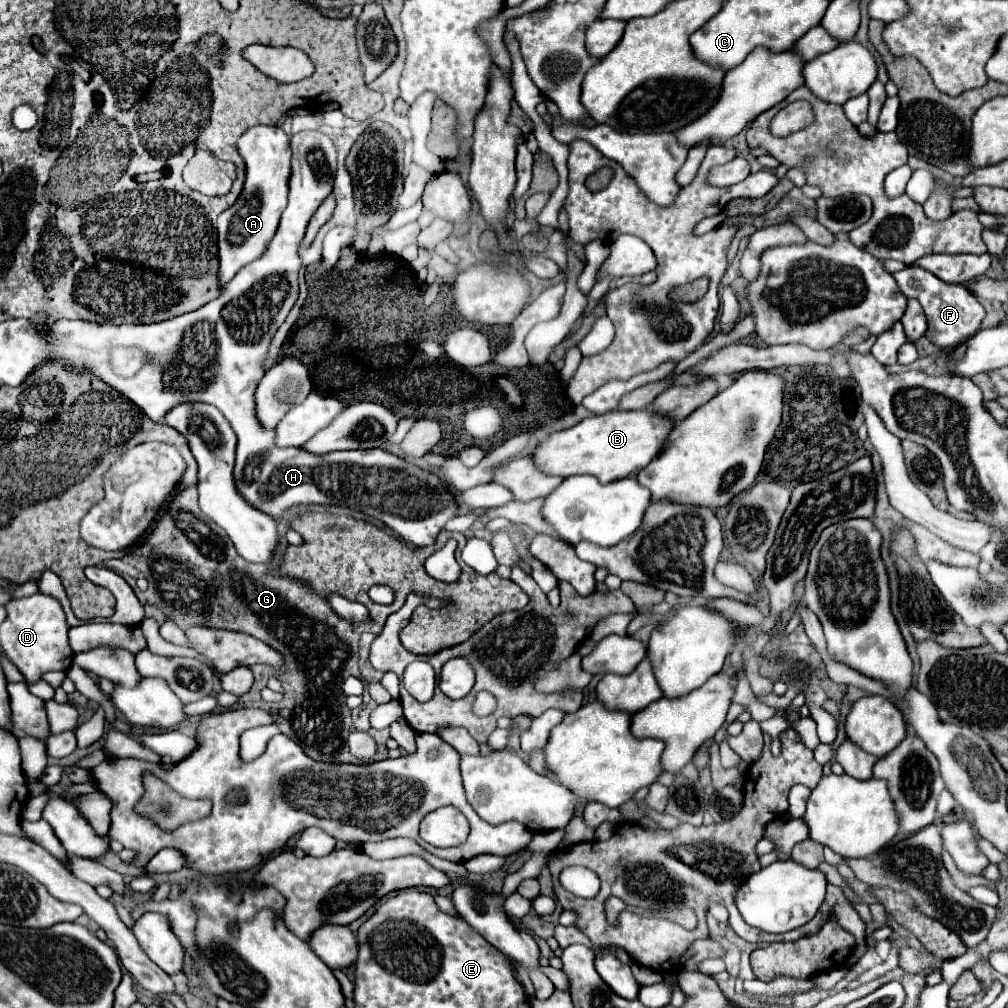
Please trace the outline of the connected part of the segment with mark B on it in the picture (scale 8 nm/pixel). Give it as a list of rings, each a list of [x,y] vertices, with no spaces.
[[[611,411],[585,417],[569,429],[547,435],[529,457],[545,475],[571,477],[585,473],[597,477],[599,483],[611,483],[623,477],[635,477],[661,451],[671,429],[669,419],[661,419],[649,411]]]

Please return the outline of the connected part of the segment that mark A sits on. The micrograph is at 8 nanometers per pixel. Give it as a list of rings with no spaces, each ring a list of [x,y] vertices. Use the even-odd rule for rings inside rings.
[[[275,125],[251,127],[241,135],[237,147],[239,147],[239,155],[247,165],[247,179],[235,205],[229,207],[225,213],[221,213],[217,219],[217,229],[219,229],[217,283],[219,285],[227,285],[233,279],[233,275],[241,267],[245,267],[245,263],[251,263],[253,259],[259,259],[265,253],[265,247],[269,247],[277,231],[279,217],[287,207],[291,149],[289,149],[289,137],[283,133],[283,129]]]

